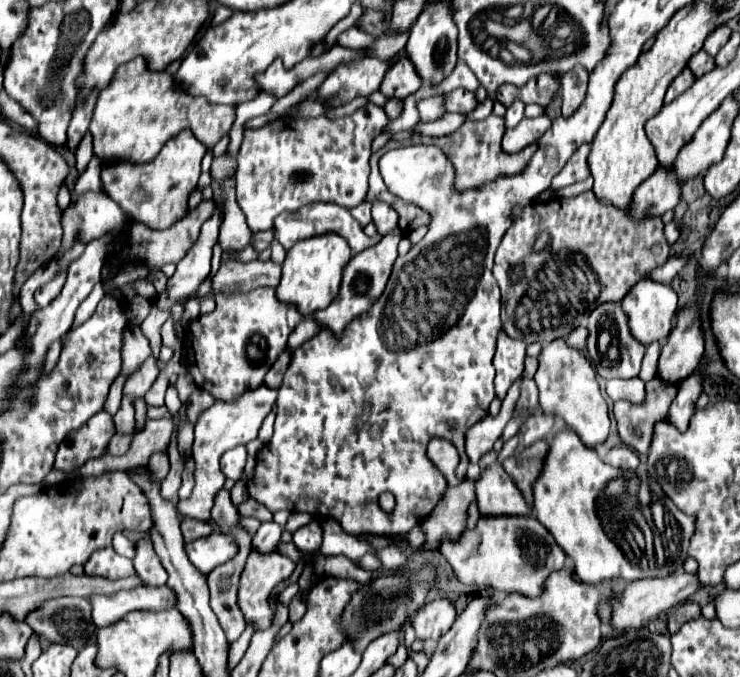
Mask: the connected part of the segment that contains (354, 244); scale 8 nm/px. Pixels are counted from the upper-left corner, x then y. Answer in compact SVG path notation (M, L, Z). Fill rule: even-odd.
M313 203L313 205L303 205L301 209L297 209L295 213L281 213L281 217L275 219L275 241L279 241L283 245L285 251L289 251L297 241L313 237L313 235L321 235L321 233L341 233L341 237L345 237L349 241L349 247L353 249L353 253L361 253L367 247L373 247L375 243L381 241L381 235L373 235L367 237L363 233L363 227L359 225L359 221L349 213L349 209L341 209L341 205L329 205L329 203Z

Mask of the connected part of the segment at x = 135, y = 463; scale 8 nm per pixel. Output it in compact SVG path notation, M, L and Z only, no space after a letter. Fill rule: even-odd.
M147 419L145 427L133 435L129 450L121 456L105 455L88 460L82 467L82 476L98 477L105 471L116 469L129 470L135 467L147 467L151 453L167 453L173 435L171 419Z

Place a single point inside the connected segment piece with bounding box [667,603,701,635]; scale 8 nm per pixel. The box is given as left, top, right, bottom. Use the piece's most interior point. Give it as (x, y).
(684, 612)

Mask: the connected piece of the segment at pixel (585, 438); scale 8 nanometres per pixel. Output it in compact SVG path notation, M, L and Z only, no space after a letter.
M563 339L543 347L535 381L539 387L539 411L543 415L561 417L565 425L573 429L587 447L597 447L607 441L611 431L607 403L599 391L591 363L579 351L567 347Z

